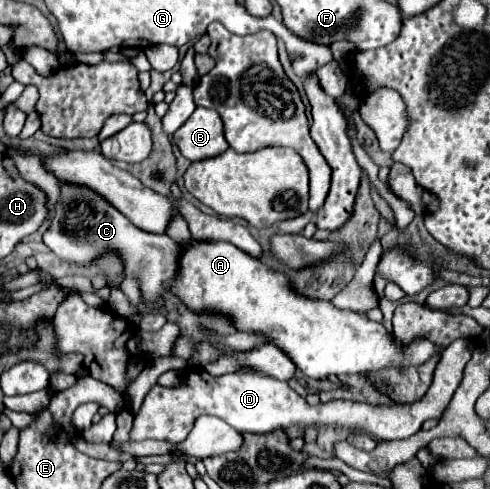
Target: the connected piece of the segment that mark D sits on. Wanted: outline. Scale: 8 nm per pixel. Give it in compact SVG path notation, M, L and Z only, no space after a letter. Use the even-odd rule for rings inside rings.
M456 338L444 352L442 362L434 370L434 382L430 390L412 404L366 404L350 400L330 400L326 404L310 406L300 394L296 394L286 382L268 378L264 374L252 372L234 372L212 376L202 368L186 370L184 380L178 386L166 388L156 384L144 398L142 408L134 416L130 430L130 440L166 440L166 442L184 442L192 422L200 414L212 414L226 420L240 434L270 434L276 430L286 430L296 426L306 428L348 428L352 432L372 434L380 440L398 440L416 434L422 428L422 422L428 418L440 418L448 406L456 386L462 380L462 370L470 360L474 344L470 338Z

